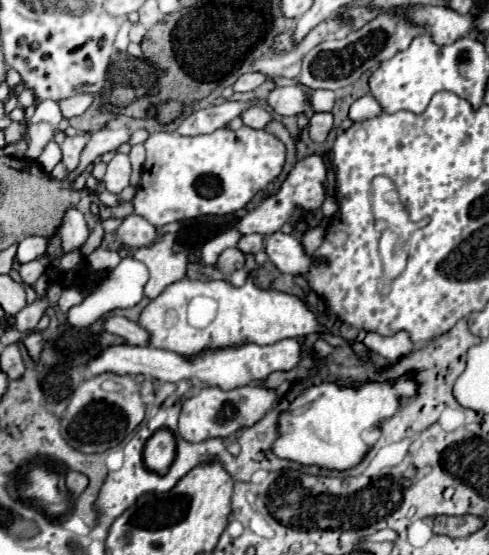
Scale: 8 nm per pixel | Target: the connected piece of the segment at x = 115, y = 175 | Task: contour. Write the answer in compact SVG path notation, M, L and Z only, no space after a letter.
M114 153L108 163L108 171L104 175L104 185L110 193L118 195L122 189L130 185L130 159L124 153Z

